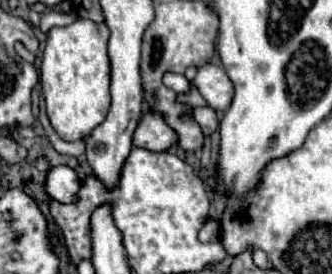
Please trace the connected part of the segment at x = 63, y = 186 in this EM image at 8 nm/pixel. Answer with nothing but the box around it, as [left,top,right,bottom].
[46,167,80,203]

